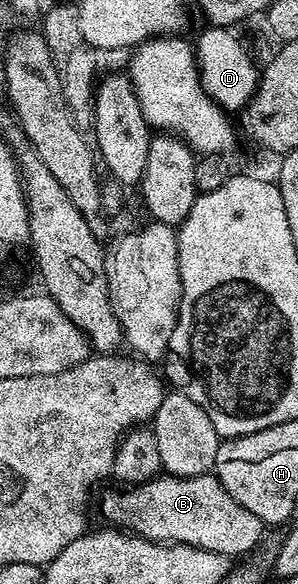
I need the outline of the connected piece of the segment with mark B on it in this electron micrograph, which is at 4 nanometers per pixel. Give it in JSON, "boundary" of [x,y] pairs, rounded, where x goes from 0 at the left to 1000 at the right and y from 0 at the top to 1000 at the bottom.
{"boundary":[[[705,810],[654,818],[523,815],[470,832],[386,837],[399,839],[366,841],[332,866],[359,892],[349,896],[470,914],[507,928],[668,935],[765,952],[839,950],[889,909],[886,894],[849,884],[849,877],[809,870],[809,863],[755,842],[735,820]]]}

